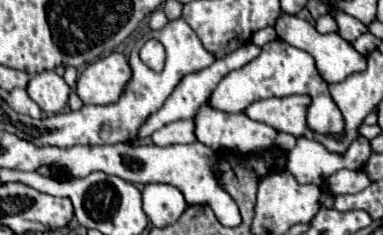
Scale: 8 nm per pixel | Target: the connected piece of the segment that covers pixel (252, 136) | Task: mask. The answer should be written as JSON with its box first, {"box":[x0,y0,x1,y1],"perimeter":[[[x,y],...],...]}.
{"box":[195,103,277,155],"perimeter":[[[207,103],[201,105],[201,109],[195,115],[195,133],[203,145],[207,145],[215,151],[231,151],[231,153],[241,153],[241,155],[247,155],[261,147],[269,147],[275,143],[275,137],[277,137],[277,131],[265,123],[253,121],[243,113],[229,115],[229,113],[211,109]]]}

